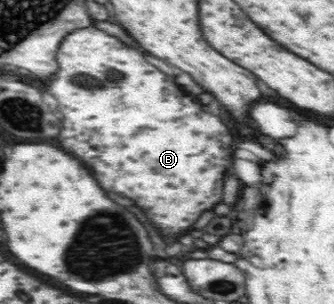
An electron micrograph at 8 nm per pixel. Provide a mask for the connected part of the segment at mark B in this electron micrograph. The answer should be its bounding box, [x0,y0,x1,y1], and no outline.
[44,26,234,238]

